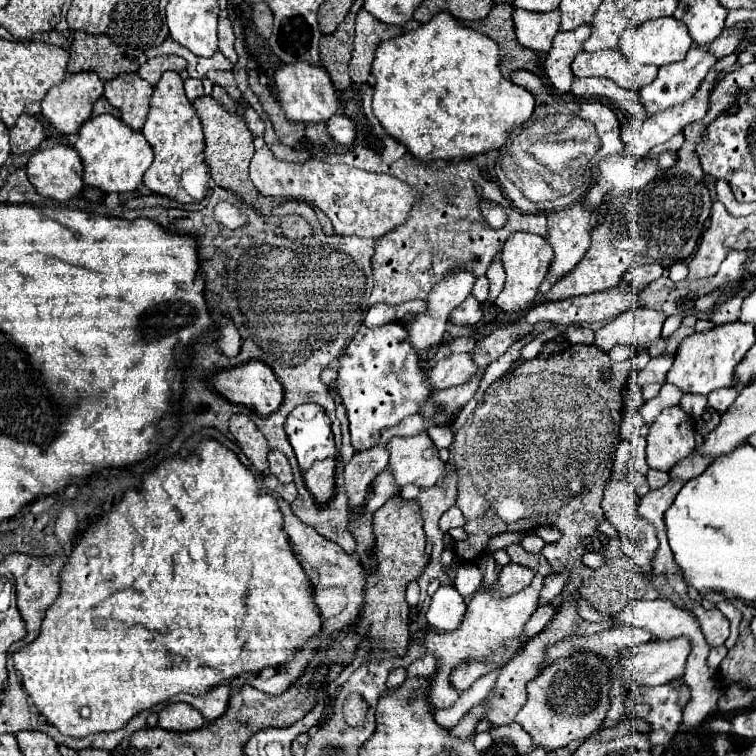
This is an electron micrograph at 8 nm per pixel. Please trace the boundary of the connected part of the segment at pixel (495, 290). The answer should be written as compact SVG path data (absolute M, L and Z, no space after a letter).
M496 260L490 268L488 268L488 284L490 284L490 292L488 292L488 300L490 304L494 304L496 296L500 294L502 286L504 286L504 270L502 270L502 262Z

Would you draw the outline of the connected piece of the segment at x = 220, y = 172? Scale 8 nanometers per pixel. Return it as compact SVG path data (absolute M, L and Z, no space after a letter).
M202 96L202 98L194 100L194 108L204 126L204 136L206 136L204 154L206 154L206 162L210 166L212 180L218 186L238 194L246 204L254 206L262 214L270 214L272 208L278 206L278 200L272 196L262 196L248 176L248 164L254 154L254 144L252 144L252 132L248 130L246 120L240 114L230 114L228 110L224 110L216 100L212 100L212 96Z

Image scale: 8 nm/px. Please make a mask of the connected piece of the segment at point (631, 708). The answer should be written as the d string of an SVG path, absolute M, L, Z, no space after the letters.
M670 684L666 686L656 686L656 688L646 688L646 686L632 686L626 696L626 716L632 720L644 720L650 724L650 734L648 742L652 746L666 746L674 734L682 732L682 710L690 702L690 688L686 684L680 684L680 688L672 688Z

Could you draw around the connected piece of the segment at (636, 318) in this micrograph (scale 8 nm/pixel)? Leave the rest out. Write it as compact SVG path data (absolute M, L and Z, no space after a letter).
M636 306L636 308L620 314L618 318L614 318L602 330L598 330L594 346L598 346L600 350L610 350L616 344L636 346L632 360L634 360L636 368L642 370L650 362L646 348L650 342L660 338L662 324L666 318L668 316L660 310Z

